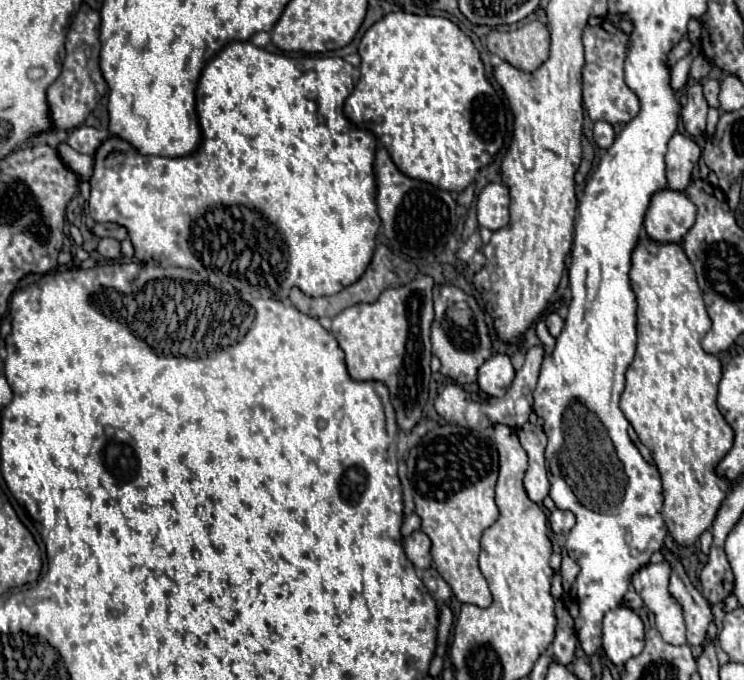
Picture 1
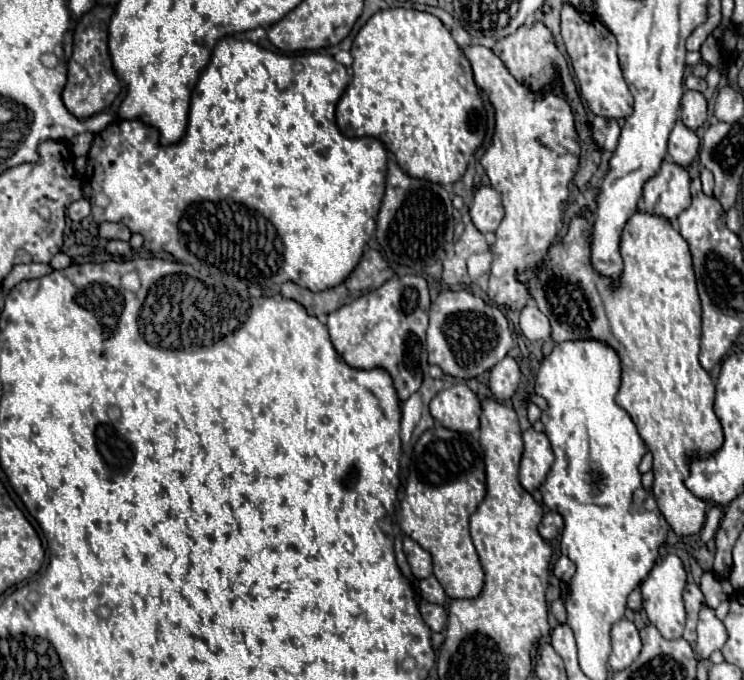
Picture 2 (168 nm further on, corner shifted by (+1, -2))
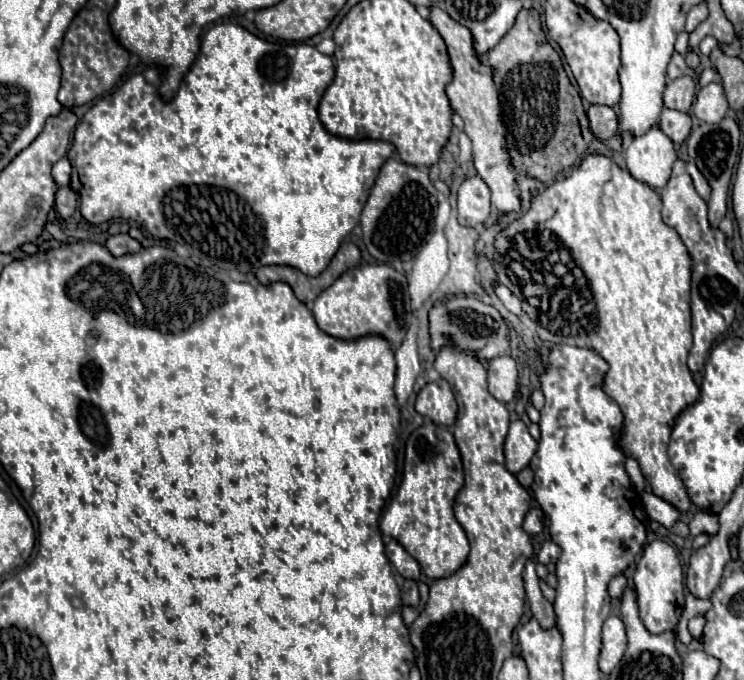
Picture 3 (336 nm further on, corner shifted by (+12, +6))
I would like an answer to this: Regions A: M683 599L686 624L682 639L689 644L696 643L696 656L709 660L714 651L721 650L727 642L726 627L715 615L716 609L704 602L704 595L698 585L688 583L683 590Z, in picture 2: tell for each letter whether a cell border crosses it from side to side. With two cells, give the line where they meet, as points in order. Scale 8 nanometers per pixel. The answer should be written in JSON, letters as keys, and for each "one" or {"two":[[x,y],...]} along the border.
{"A":{"two":[[703,601],[698,610],[695,626],[696,642]]}}

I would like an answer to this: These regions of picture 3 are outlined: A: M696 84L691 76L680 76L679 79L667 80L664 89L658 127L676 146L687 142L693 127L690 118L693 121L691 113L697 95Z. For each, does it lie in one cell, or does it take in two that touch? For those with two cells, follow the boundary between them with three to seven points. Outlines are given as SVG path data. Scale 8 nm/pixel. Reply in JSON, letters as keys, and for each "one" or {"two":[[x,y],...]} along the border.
{"A":{"two":[[663,108],[667,107],[690,113]]}}

